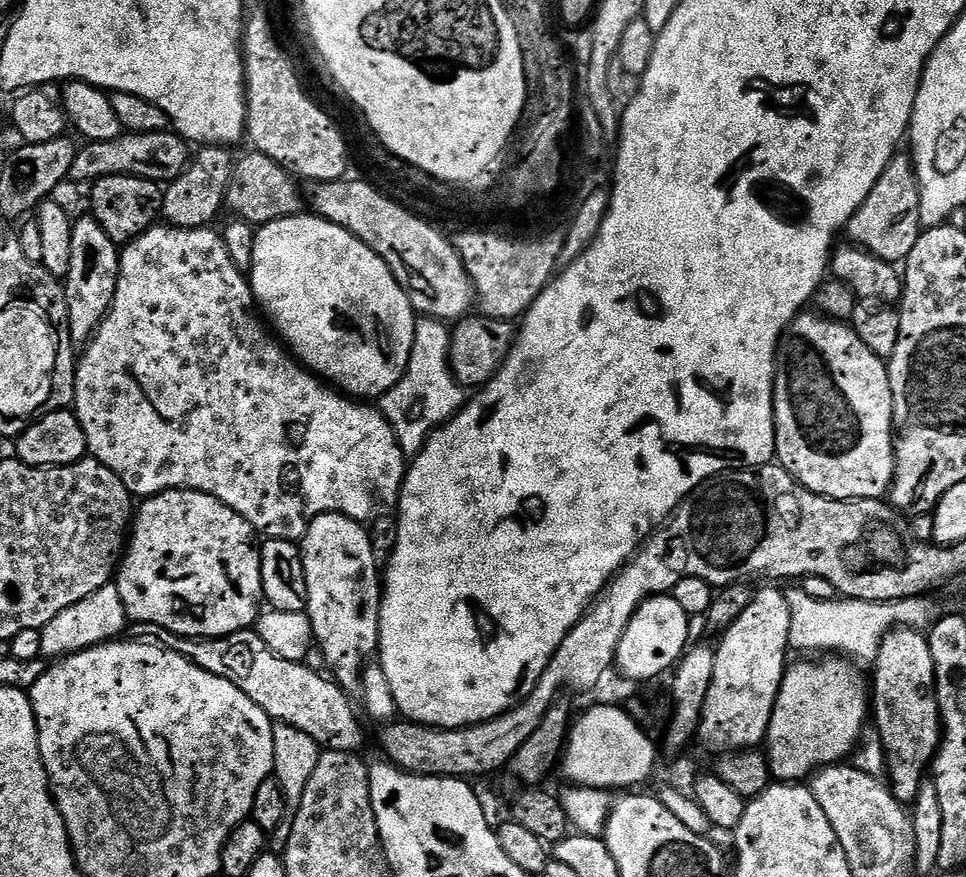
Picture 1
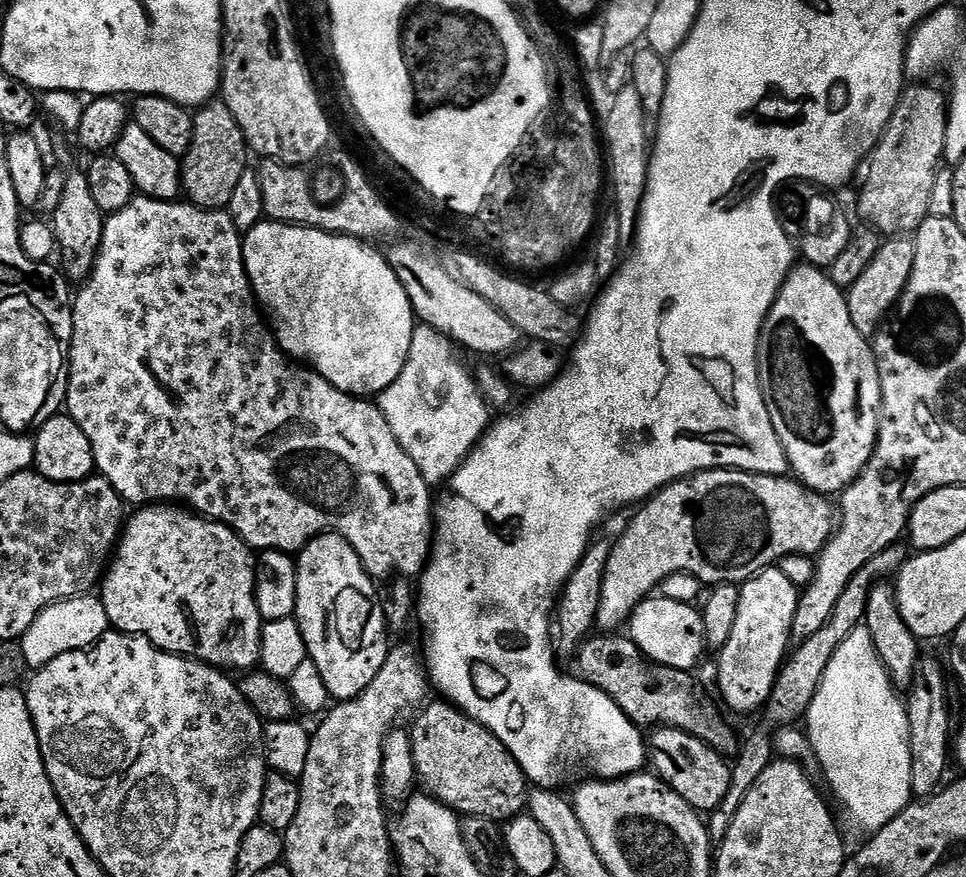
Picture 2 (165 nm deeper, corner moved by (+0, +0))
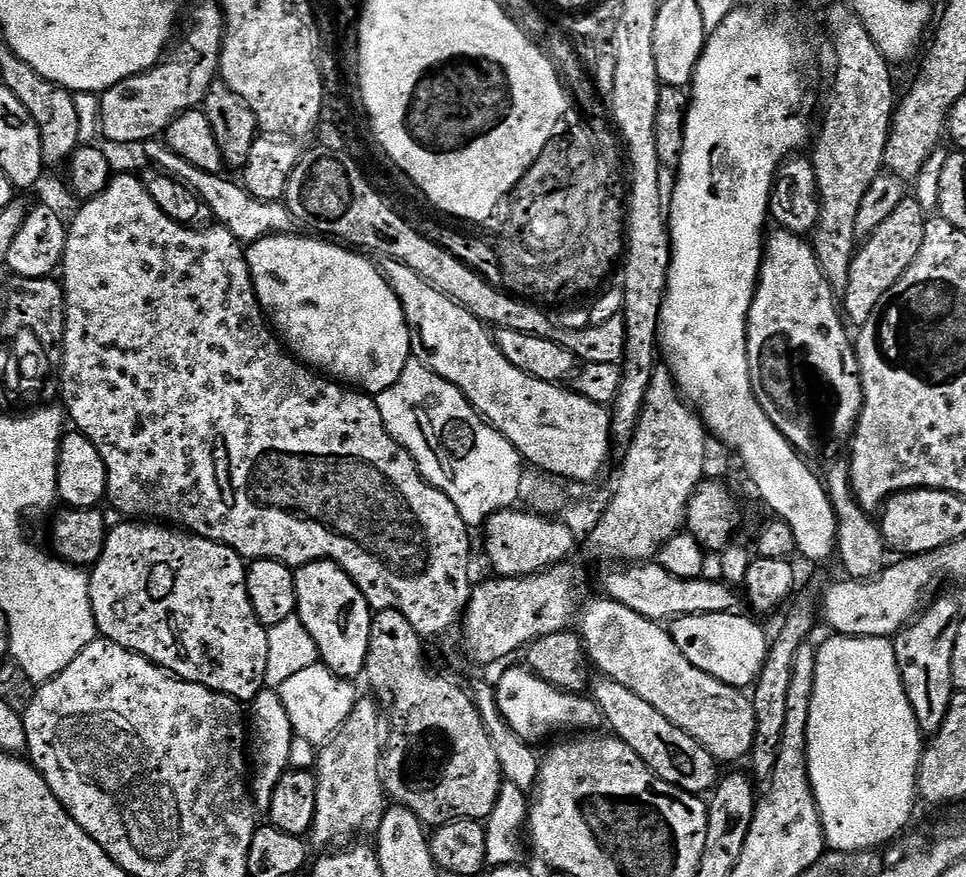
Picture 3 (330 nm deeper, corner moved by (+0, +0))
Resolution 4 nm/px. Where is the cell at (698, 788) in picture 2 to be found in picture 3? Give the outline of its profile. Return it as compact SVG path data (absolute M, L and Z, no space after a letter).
M600 678L600 681L593 683L590 688L591 699L596 701L600 708L603 723L609 724L611 731L617 740L622 741L658 778L670 782L687 792L697 794L711 793L718 783L718 763L688 733L664 718L662 714L650 706L645 699L634 694L633 690L609 678Z

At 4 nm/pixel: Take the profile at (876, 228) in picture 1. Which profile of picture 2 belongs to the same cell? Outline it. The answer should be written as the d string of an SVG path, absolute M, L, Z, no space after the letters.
M916 82L901 92L890 120L886 122L880 141L872 149L866 160L868 173L860 188L860 216L865 225L874 228L885 237L908 236L915 233L920 223L930 214L932 195L936 192L936 171L944 160L948 102L945 93L931 88L928 82Z

